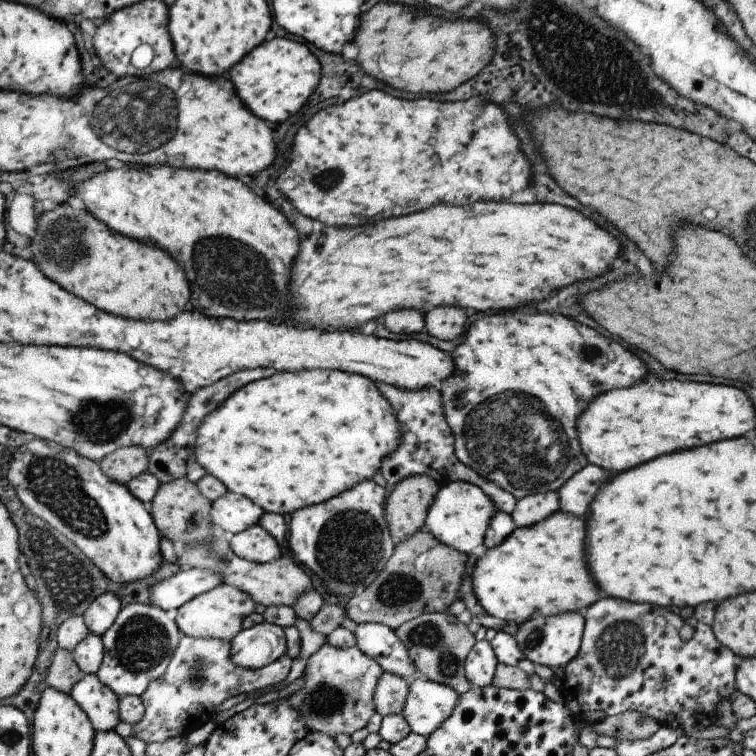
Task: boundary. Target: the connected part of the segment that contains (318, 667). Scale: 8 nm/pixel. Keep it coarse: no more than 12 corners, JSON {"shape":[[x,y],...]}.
{"shape":[[326,642],[286,698],[309,732],[350,735],[375,714],[383,670]]}

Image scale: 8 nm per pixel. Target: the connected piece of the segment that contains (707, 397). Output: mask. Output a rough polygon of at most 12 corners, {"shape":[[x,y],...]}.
{"shape":[[643,380],[593,398],[588,464],[627,470],[755,428],[733,386]]}

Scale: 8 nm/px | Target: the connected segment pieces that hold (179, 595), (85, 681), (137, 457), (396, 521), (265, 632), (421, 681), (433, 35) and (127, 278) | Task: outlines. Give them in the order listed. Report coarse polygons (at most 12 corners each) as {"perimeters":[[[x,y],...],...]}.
{"perimeters":[[[211,568],[177,571],[149,588],[164,611],[223,585]],[[94,674],[82,675],[69,695],[95,733],[121,722],[118,697]],[[140,446],[115,448],[97,463],[124,485],[147,470]],[[409,475],[388,488],[395,543],[423,530],[438,483]],[[265,621],[230,640],[235,666],[267,666],[286,652],[283,630]],[[424,677],[408,686],[400,715],[429,736],[451,716],[459,695]],[[362,12],[367,76],[411,94],[453,90],[491,60],[471,20]],[[62,204],[27,250],[107,314],[167,320],[191,296],[167,252]]]}

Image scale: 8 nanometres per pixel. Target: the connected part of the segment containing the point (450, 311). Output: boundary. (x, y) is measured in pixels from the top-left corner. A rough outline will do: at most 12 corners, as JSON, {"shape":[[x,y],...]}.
{"shape":[[453,306],[433,308],[424,330],[450,341],[464,332],[465,314]]}

